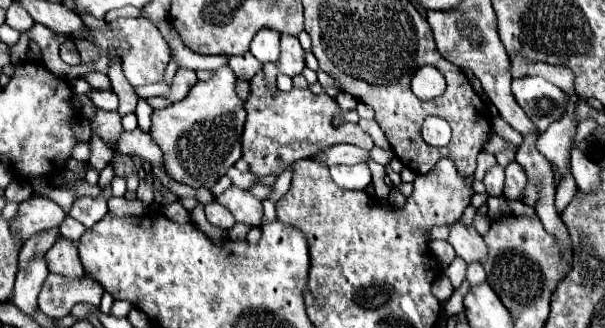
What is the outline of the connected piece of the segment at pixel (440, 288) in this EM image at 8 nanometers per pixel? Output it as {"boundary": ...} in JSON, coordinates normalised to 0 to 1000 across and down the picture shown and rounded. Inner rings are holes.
{"boundary":[[[737,838],[724,845],[724,851],[714,863],[714,893],[717,893],[717,905],[721,905],[727,924],[737,918],[737,912],[747,899],[747,869],[744,869],[744,857],[740,857]]]}

